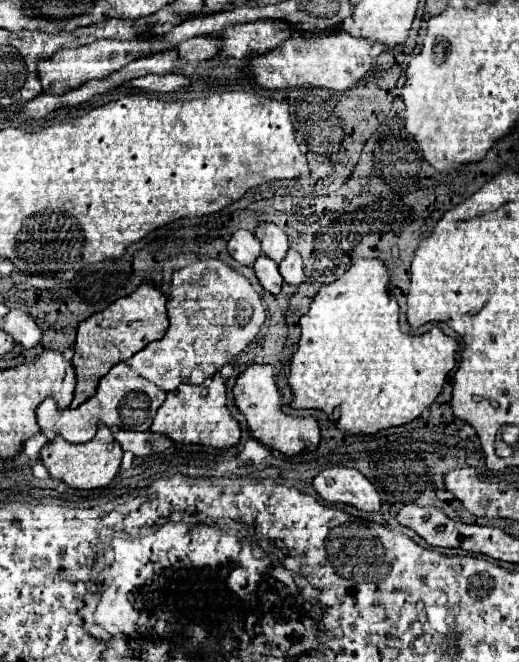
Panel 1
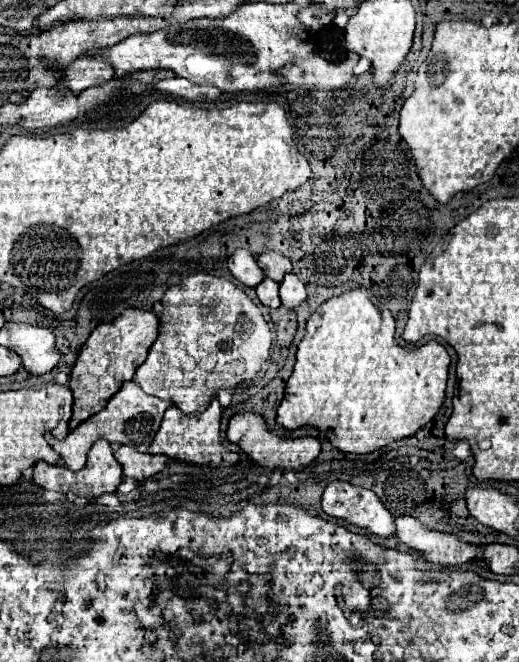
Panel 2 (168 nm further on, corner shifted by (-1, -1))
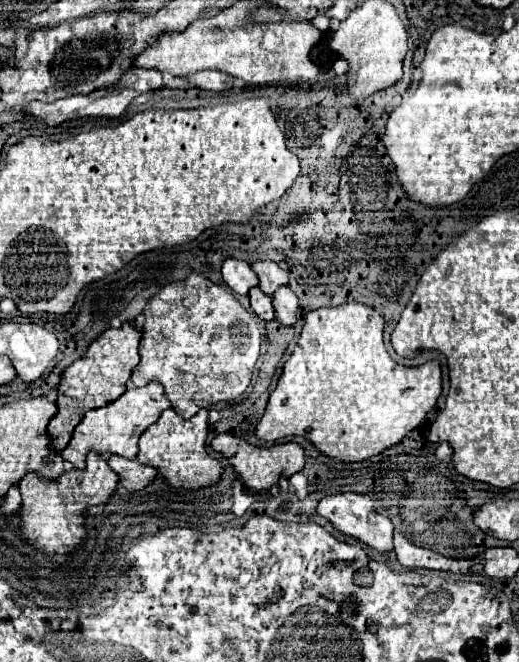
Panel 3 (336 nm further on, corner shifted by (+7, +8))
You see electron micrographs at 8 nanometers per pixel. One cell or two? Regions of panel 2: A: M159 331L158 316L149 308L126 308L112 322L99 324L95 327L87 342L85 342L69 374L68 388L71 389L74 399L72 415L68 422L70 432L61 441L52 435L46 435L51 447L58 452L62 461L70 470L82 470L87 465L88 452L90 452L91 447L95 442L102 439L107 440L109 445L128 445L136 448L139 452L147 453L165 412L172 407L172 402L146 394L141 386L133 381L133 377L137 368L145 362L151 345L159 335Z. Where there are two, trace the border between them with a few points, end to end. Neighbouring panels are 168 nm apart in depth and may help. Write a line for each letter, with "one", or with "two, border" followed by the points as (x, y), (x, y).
A: two, border (132, 381), (126, 381), (108, 400), (103, 409), (90, 415), (70, 431)

